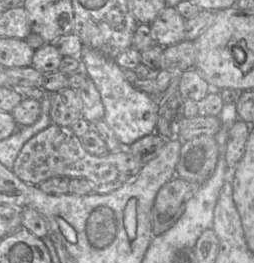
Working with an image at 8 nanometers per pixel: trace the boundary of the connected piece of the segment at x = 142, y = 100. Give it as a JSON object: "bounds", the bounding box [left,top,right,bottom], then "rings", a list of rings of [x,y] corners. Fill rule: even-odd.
{"bounds":[81,47,159,146],"rings":[[[83,47],[81,58],[87,75],[101,95],[105,113],[103,121],[113,130],[118,141],[130,146],[146,135],[156,131],[159,105],[147,93],[135,89],[125,78],[123,69],[114,59],[89,47]]]}

